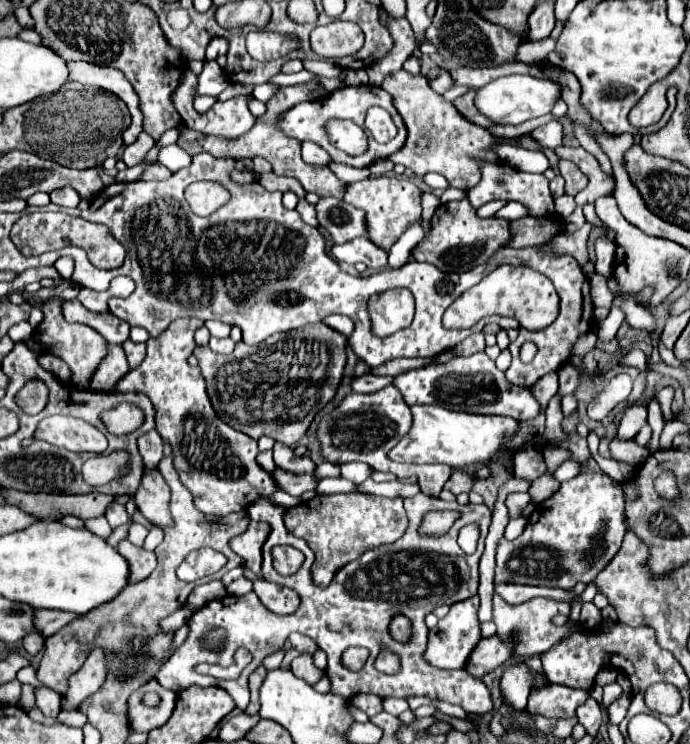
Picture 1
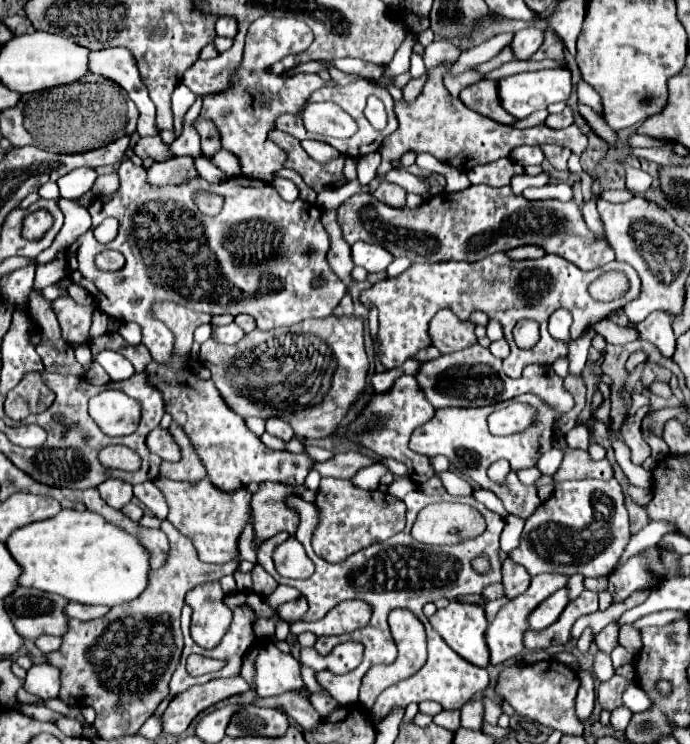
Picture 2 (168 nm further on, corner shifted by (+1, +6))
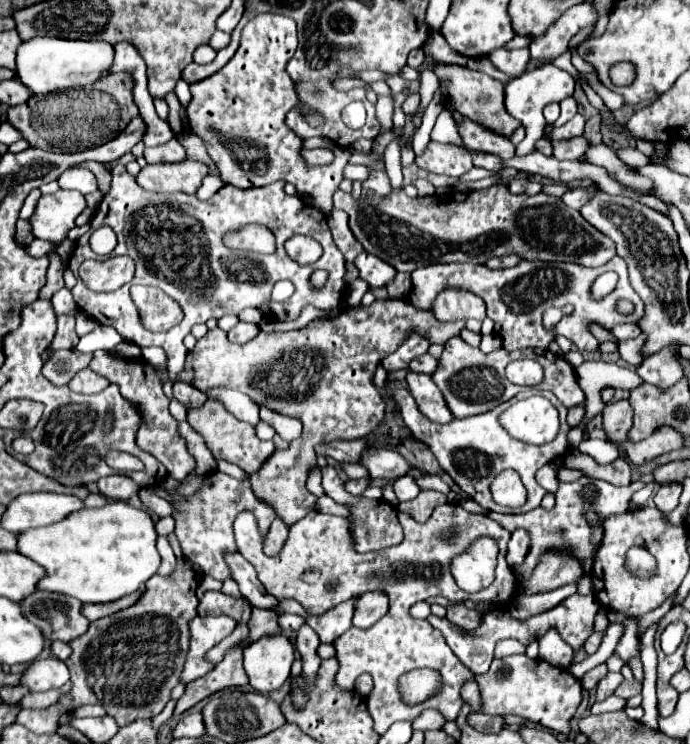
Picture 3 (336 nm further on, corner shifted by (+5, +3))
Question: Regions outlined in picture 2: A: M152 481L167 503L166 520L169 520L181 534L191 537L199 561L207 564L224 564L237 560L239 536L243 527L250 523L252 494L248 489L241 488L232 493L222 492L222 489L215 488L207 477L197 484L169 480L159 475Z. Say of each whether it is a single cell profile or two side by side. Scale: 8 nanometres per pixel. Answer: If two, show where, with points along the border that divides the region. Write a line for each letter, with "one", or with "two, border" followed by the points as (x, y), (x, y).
A: one

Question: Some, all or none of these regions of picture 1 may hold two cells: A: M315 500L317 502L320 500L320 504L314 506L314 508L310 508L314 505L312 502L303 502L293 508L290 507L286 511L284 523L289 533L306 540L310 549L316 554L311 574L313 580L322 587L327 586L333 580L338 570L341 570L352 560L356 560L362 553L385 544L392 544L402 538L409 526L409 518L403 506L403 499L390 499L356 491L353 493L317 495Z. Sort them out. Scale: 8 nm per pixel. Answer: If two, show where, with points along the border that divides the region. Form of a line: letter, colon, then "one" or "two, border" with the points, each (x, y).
A: one

